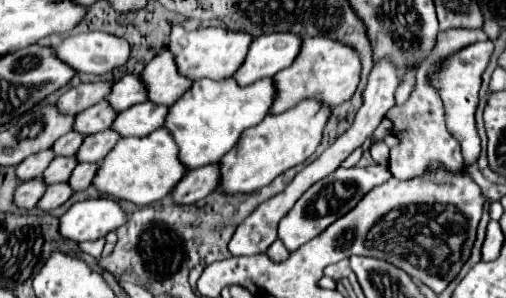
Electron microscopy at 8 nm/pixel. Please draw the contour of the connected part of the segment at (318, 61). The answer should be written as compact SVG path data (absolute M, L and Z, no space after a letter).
M306 38L294 64L274 76L278 94L270 112L274 114L286 112L288 108L296 106L296 102L300 102L302 98L320 98L328 106L336 108L342 102L350 100L352 94L356 92L360 82L360 70L362 64L358 52L352 46L346 46L332 38Z

